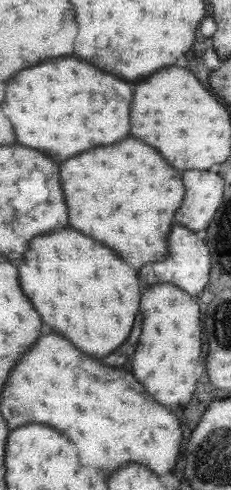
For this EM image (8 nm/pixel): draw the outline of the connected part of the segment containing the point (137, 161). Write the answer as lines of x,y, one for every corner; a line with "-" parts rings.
126,138
112,146
82,152
60,164
60,186
64,192
64,202
68,206
68,222
74,230
102,242
102,246
114,250
118,258
122,256
122,262
134,268
166,258
166,234
170,232
174,212
182,204
184,188
180,174
172,170
162,160
162,156
156,154
154,148
146,146
140,140

